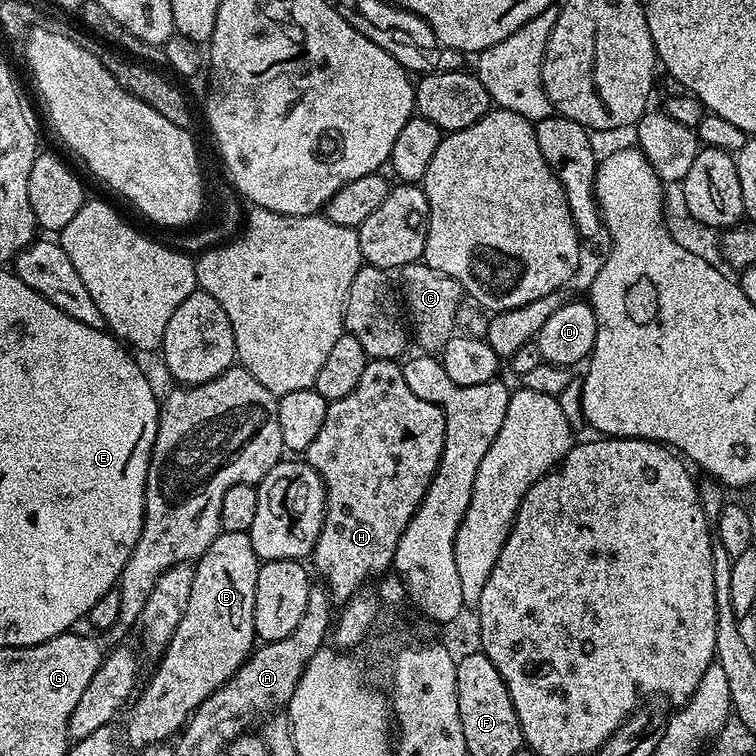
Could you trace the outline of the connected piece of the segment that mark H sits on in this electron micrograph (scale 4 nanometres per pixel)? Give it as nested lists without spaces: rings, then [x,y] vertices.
[[[369,359],[366,370],[362,370],[362,378],[358,378],[358,386],[346,394],[346,398],[338,398],[329,403],[326,410],[326,418],[322,421],[322,426],[318,429],[318,434],[314,442],[310,442],[306,453],[306,463],[314,469],[322,478],[324,489],[326,490],[326,510],[324,511],[324,525],[318,534],[318,542],[313,546],[310,553],[310,560],[316,563],[316,568],[320,571],[319,579],[323,581],[328,589],[328,595],[332,597],[337,605],[342,606],[349,598],[356,595],[365,587],[364,584],[371,576],[380,576],[384,571],[393,567],[395,550],[398,549],[399,539],[402,538],[403,531],[416,512],[416,508],[423,500],[427,492],[435,471],[438,470],[439,460],[442,458],[444,431],[446,422],[444,421],[444,412],[438,405],[432,405],[430,402],[424,402],[417,397],[406,386],[403,378],[401,365],[395,360],[374,360]]]

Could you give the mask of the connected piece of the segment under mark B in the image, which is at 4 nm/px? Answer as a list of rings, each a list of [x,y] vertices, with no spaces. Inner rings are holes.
[[[223,530],[214,538],[214,542],[210,542],[210,546],[206,546],[199,560],[195,561],[194,587],[190,590],[190,602],[186,602],[186,614],[182,614],[182,622],[178,622],[178,630],[174,630],[174,638],[170,638],[164,655],[155,665],[156,673],[149,678],[144,693],[142,688],[131,705],[132,713],[128,716],[124,732],[133,744],[133,749],[171,741],[187,724],[193,710],[206,698],[210,698],[214,690],[221,688],[252,655],[258,640],[254,626],[254,586],[258,586],[261,563],[260,557],[254,554],[254,546],[247,532]]]

